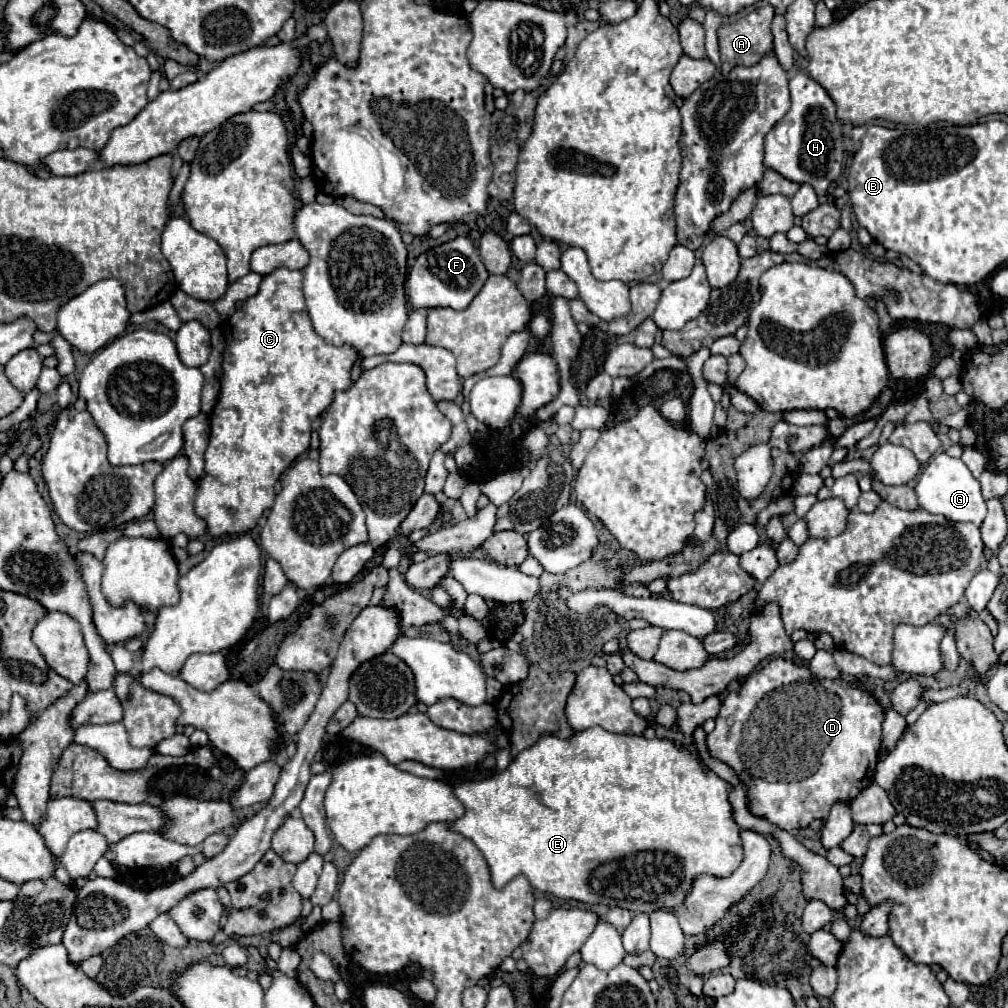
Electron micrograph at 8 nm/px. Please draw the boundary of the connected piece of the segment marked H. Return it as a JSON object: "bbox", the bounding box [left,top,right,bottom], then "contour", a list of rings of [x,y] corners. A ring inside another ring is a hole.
{"bbox":[765,69,843,195],"contour":[[[801,69],[789,79],[789,93],[791,109],[779,123],[775,123],[779,131],[775,133],[773,127],[765,137],[765,167],[775,169],[791,181],[807,183],[815,187],[817,195],[823,195],[843,167],[843,139],[841,123],[835,115],[835,103],[829,93]]]}

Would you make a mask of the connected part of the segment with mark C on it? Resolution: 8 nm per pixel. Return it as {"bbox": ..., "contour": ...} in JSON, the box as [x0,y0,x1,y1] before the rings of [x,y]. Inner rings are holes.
{"bbox":[195,267,359,537],"contour":[[[285,267],[275,269],[273,273],[265,275],[261,281],[259,291],[249,297],[247,301],[243,301],[243,307],[239,307],[227,321],[225,321],[225,351],[223,351],[223,375],[221,375],[221,395],[219,401],[215,405],[215,409],[211,411],[209,419],[211,419],[211,439],[209,439],[209,447],[205,451],[205,479],[199,481],[197,485],[197,499],[195,499],[195,513],[197,517],[201,517],[207,523],[207,529],[213,537],[221,537],[221,535],[243,535],[255,529],[259,517],[263,515],[265,509],[269,509],[273,505],[275,499],[275,483],[279,481],[281,473],[301,455],[309,449],[309,439],[311,439],[311,421],[315,417],[319,417],[331,403],[333,393],[335,393],[335,385],[341,385],[341,389],[351,387],[351,369],[355,365],[355,361],[359,359],[359,351],[351,345],[329,345],[325,343],[325,339],[321,335],[317,335],[317,331],[313,329],[311,317],[307,315],[307,307],[305,307],[305,299],[303,299],[303,273],[301,271],[291,271]]]}

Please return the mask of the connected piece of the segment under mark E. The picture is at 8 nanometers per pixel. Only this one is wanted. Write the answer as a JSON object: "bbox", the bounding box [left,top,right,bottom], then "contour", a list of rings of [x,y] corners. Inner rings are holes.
{"bbox":[453,727,743,913],"contour":[[[591,727],[575,735],[575,739],[559,739],[559,737],[543,737],[533,747],[521,751],[505,771],[483,779],[483,781],[465,781],[453,787],[457,799],[465,805],[467,813],[463,819],[453,823],[453,829],[471,839],[491,869],[491,881],[497,889],[505,887],[513,877],[525,875],[533,889],[541,893],[551,893],[559,899],[575,899],[587,905],[607,905],[607,907],[625,907],[633,913],[651,913],[657,909],[675,911],[687,899],[693,881],[699,875],[713,875],[713,877],[729,877],[743,861],[743,843],[739,839],[739,825],[733,819],[733,807],[729,803],[729,793],[733,785],[721,779],[711,769],[703,769],[701,761],[689,749],[677,747],[671,739],[645,739],[643,735],[617,735],[609,733],[601,727]]]}

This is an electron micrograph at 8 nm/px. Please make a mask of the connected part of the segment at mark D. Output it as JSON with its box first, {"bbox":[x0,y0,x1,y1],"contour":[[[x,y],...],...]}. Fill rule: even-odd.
{"bbox":[707,657,885,831],"contour":[[[777,657],[773,661],[769,661],[761,671],[749,675],[749,679],[741,685],[739,691],[733,691],[727,695],[727,699],[721,705],[721,711],[717,715],[717,725],[713,729],[713,733],[707,735],[707,747],[711,751],[713,757],[721,759],[723,763],[731,765],[737,775],[741,777],[741,781],[747,787],[749,793],[749,805],[751,805],[751,813],[765,817],[769,823],[777,825],[779,829],[791,831],[791,829],[803,829],[807,827],[813,819],[825,819],[829,815],[829,809],[835,801],[851,801],[855,795],[859,795],[859,791],[863,791],[867,785],[873,783],[873,775],[875,775],[875,765],[879,759],[879,747],[881,747],[881,725],[885,719],[885,711],[881,707],[881,703],[875,699],[873,693],[855,687],[843,679],[815,679],[811,669],[803,663],[795,663],[793,659],[783,659]],[[739,759],[745,761],[749,771],[739,771]]]}

